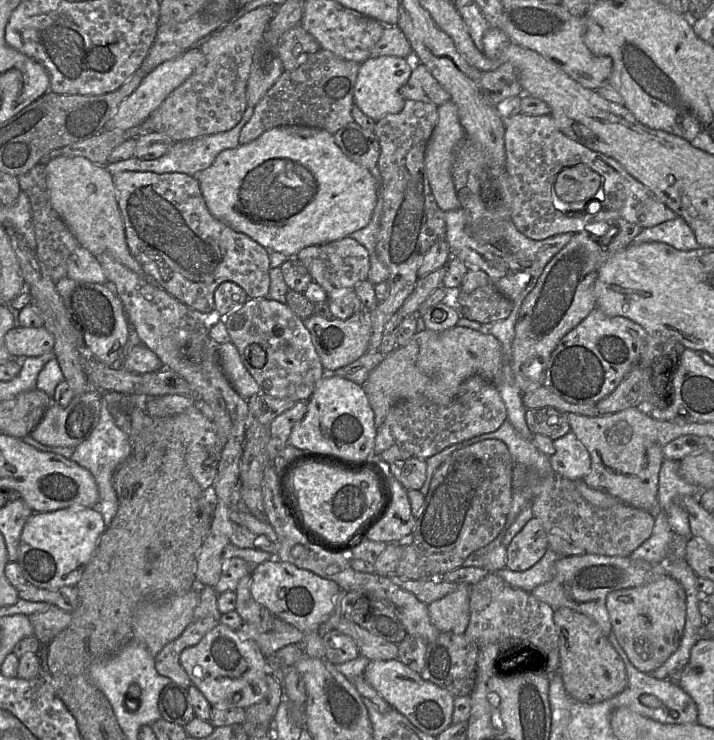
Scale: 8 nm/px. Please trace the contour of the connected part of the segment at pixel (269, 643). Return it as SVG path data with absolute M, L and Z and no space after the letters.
M264 609L263 619L259 624L243 623L237 631L242 639L257 644L262 654L268 658L289 644L301 643L305 633L282 621Z

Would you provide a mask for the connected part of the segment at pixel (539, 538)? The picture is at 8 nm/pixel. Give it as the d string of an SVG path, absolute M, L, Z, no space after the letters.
M533 517L507 546L506 568L518 572L528 570L544 556L548 547L542 523Z

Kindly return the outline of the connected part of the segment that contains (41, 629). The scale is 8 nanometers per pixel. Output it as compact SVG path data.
M51 606L47 611L27 615L34 628L34 636L43 644L48 644L65 630L72 619L71 612Z

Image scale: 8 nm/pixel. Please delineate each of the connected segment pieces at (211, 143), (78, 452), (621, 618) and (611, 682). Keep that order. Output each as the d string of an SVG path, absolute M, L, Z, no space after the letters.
M247 106L239 123L232 129L215 134L203 135L190 140L177 141L168 151L161 157L155 160L141 160L132 156L129 159L107 163L105 167L114 176L122 171L141 171L141 172L154 172L157 174L165 173L183 173L190 176L197 176L197 174L207 169L214 162L216 156L226 150L234 149L239 145L239 136L242 128L250 120L253 115L254 108Z
M101 400L99 420L89 437L75 447L71 461L90 471L97 484L99 501L93 507L98 511L107 527L113 520L118 507L117 495L112 479L117 468L132 454L132 447L127 433L116 425L106 401Z
M661 576L643 585L610 592L606 608L612 632L637 670L650 673L678 648L686 619L686 593L671 576Z
M567 607L554 609L553 621L558 632L559 673L570 697L592 704L612 698L626 688L625 665L596 622Z

